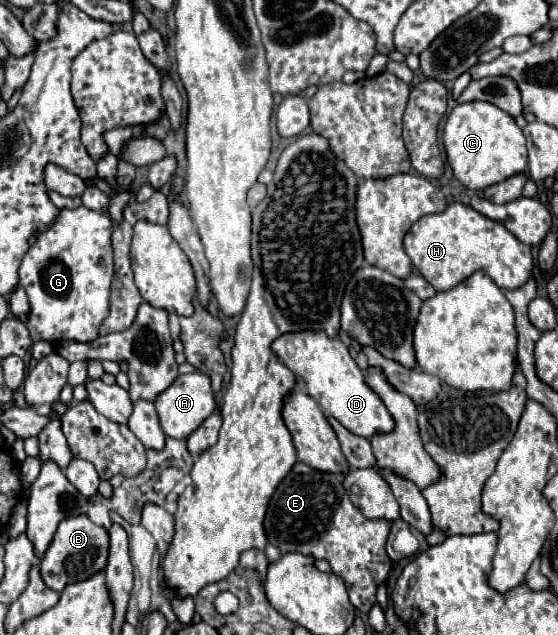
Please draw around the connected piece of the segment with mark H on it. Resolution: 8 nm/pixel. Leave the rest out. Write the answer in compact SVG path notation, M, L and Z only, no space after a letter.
M451 203L443 213L421 217L413 223L403 243L415 269L437 291L453 289L475 271L485 271L501 289L519 289L519 285L529 281L533 271L531 247L523 245L501 223L463 203Z

